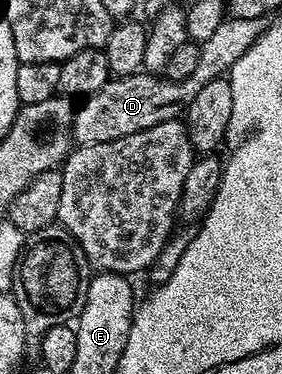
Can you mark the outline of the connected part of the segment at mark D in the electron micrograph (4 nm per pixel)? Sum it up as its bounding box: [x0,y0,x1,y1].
[72,18,266,146]

